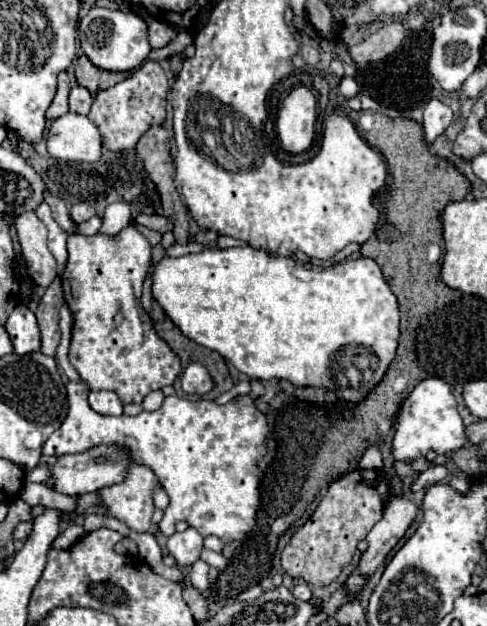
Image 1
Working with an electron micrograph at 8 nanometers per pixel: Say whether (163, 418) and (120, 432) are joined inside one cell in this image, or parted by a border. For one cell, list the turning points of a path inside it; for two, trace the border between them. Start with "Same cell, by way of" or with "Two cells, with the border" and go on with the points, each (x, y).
Same cell, by way of (161, 430)

